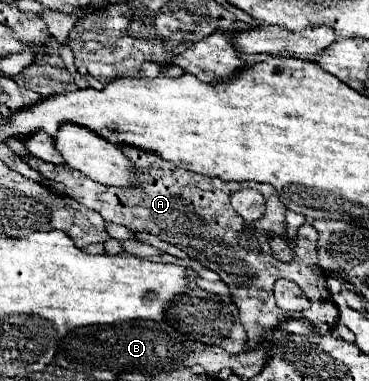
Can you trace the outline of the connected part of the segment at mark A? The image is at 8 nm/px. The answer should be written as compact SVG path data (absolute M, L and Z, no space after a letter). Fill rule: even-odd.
M119 145L119 147L127 155L127 159L131 159L133 169L135 169L135 185L131 187L107 187L107 185L91 181L81 171L75 171L67 165L47 163L35 155L23 155L21 159L31 169L39 171L43 177L63 183L71 199L83 203L85 207L93 211L99 211L105 221L123 225L131 231L149 233L149 235L159 237L161 241L173 243L179 249L183 249L191 259L199 261L203 267L219 273L219 277L231 287L231 295L239 309L241 323L247 331L249 349L257 345L257 337L263 335L267 327L277 325L285 317L291 317L291 313L281 311L275 303L273 285L277 279L295 281L299 287L302 287L303 294L309 300L313 300L311 309L295 313L295 317L303 317L311 321L319 333L333 329L333 325L337 323L339 311L333 301L326 301L326 297L331 296L325 293L325 271L317 265L317 231L313 227L299 227L299 241L289 243L293 247L295 261L281 263L273 257L271 251L267 251L271 237L287 239L285 207L279 201L277 191L271 185L255 183L255 187L265 195L265 213L257 223L253 223L255 233L261 239L263 253L249 253L245 249L239 249L237 245L241 219L229 203L231 183L225 183L219 177L191 175L189 171L183 171L175 167L173 163L161 159L153 151L143 151L131 145Z

